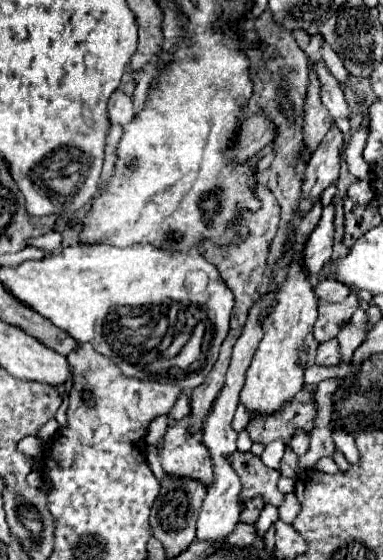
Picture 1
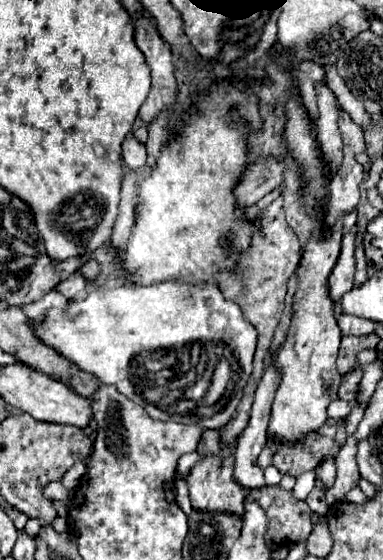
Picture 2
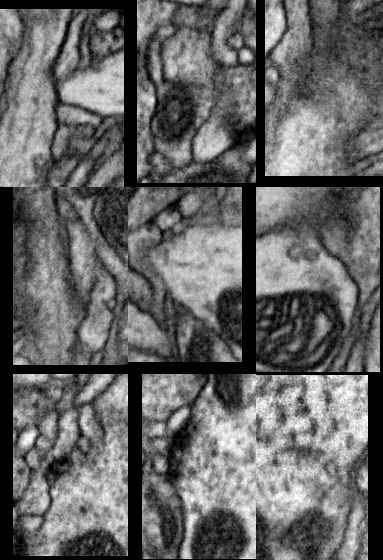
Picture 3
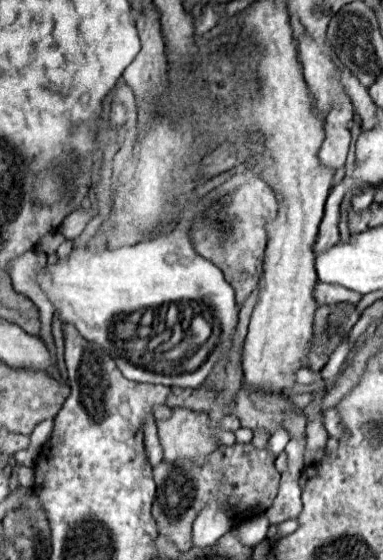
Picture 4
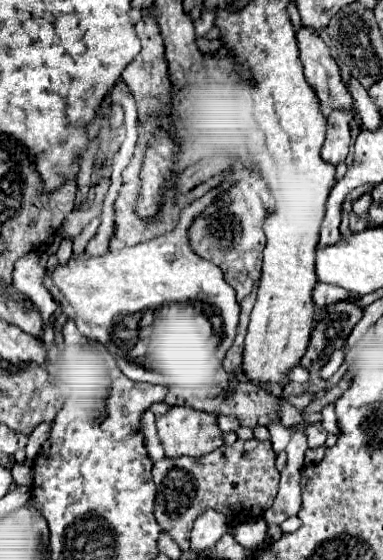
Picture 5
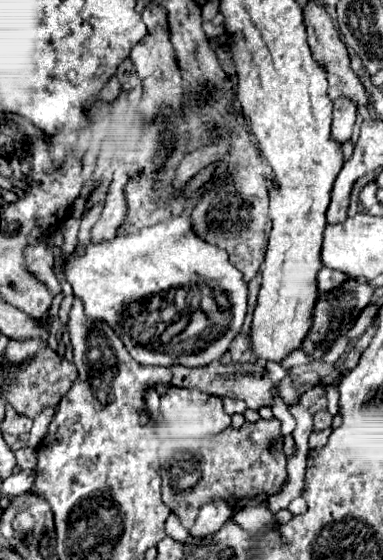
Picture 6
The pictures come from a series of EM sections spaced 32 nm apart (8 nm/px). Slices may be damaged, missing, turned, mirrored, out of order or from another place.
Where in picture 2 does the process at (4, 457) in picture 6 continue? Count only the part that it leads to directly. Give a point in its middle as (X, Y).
(24, 551)

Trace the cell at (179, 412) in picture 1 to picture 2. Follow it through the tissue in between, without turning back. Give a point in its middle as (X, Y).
(211, 443)

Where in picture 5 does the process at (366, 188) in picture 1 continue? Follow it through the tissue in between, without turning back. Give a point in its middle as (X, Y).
(361, 206)

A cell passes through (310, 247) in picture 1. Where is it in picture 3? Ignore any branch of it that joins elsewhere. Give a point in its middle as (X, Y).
(68, 62)

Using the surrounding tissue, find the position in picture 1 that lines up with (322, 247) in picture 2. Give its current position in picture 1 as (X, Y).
(303, 212)

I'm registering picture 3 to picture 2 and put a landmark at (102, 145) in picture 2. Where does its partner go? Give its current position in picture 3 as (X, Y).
(335, 467)

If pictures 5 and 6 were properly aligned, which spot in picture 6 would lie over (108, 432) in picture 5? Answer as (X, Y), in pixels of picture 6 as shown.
(114, 415)

